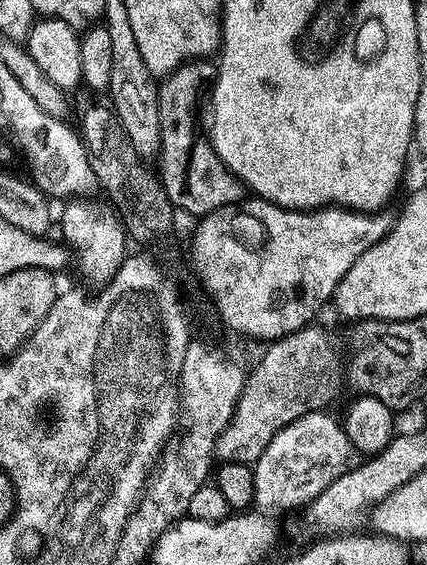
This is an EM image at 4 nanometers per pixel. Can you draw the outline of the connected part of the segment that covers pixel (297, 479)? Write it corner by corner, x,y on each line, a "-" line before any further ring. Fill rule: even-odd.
320,411
301,415
289,427
277,431
253,465
254,487
252,504
260,514
279,513
282,509
302,510
311,504
333,479
352,468
357,451
341,428
340,422
330,417
330,412

